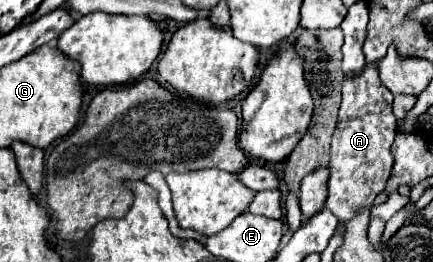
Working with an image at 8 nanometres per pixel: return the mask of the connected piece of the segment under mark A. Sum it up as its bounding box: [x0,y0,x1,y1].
[326,63,396,221]

